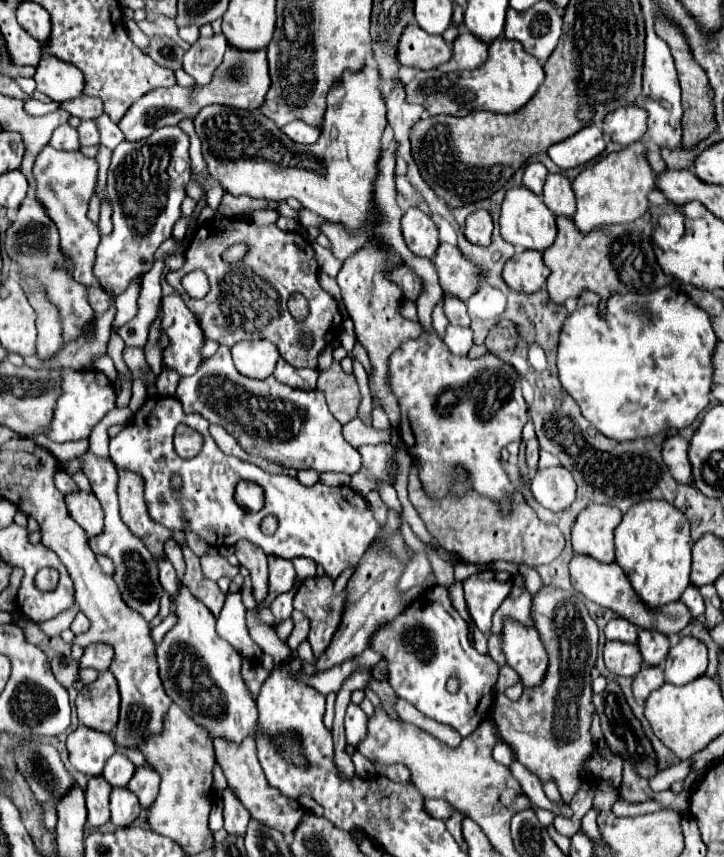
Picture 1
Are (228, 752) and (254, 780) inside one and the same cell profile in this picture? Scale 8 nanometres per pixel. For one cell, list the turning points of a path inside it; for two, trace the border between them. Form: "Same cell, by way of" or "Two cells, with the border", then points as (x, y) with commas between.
Same cell, by way of (252, 780)

